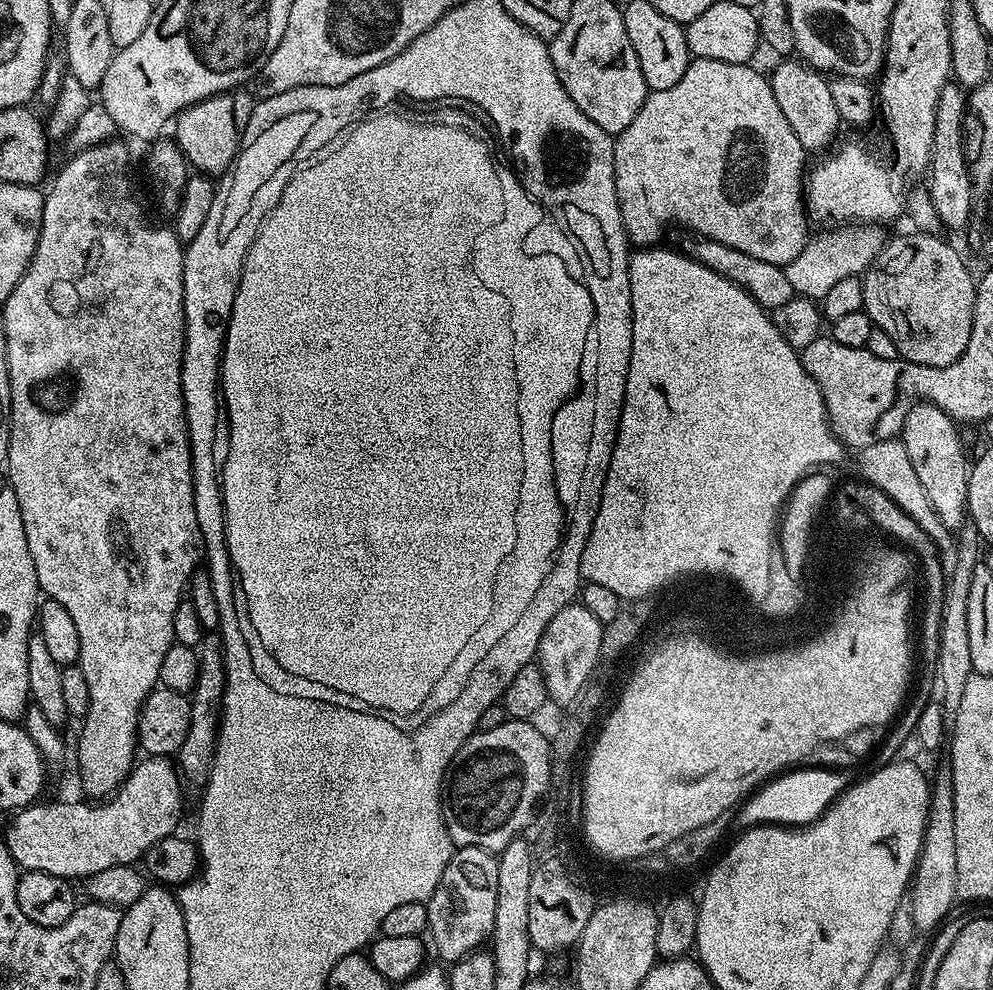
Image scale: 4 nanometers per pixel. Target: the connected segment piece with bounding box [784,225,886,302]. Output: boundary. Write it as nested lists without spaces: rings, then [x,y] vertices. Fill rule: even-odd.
[[[847,225],[831,230],[832,232],[809,239],[794,262],[784,268],[793,291],[814,302],[823,300],[827,291],[842,279],[863,275],[886,242],[885,236],[881,234],[883,231],[875,225]]]

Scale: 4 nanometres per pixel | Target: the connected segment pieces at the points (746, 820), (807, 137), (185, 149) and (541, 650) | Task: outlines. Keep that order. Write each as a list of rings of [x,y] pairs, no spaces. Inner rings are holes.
[[[812,768],[810,770],[790,770],[763,785],[755,791],[740,807],[735,815],[735,823],[742,828],[749,828],[769,824],[772,826],[803,826],[807,823],[819,819],[821,813],[839,796],[847,787],[850,779],[846,773],[840,774],[832,770],[820,770]]]
[[[792,58],[781,59],[784,61],[773,72],[770,72],[774,99],[778,101],[778,107],[782,109],[782,114],[785,116],[786,122],[790,122],[790,130],[794,130],[798,142],[802,142],[805,153],[812,154],[812,152],[820,151],[820,153],[823,153],[825,150],[833,147],[832,139],[836,136],[836,124],[838,125],[836,107],[834,106],[834,98],[830,98],[828,80],[825,73],[816,71],[815,68],[811,68],[803,60],[799,58],[793,58],[793,60],[788,59]]]
[[[248,90],[219,92],[216,96],[183,108],[180,115],[175,117],[176,137],[174,137],[174,143],[180,149],[187,163],[197,173],[211,178],[219,178],[231,169],[234,158],[240,149],[242,138],[246,134],[246,126],[250,122],[250,114],[254,107],[254,99],[252,100],[251,94],[244,91]]]
[[[579,602],[566,605],[558,610],[558,614],[554,614],[554,618],[550,618],[536,647],[535,659],[544,675],[548,698],[553,705],[567,706],[580,693],[590,674],[599,665],[603,633],[604,625]]]

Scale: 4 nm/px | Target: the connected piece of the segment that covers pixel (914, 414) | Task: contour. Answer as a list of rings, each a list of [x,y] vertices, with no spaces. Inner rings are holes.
[[[915,404],[906,414],[904,429],[901,430],[899,439],[906,446],[907,457],[922,482],[922,488],[929,499],[929,505],[933,507],[942,526],[949,532],[959,532],[965,518],[968,515],[968,474],[970,460],[964,457],[964,442],[960,438],[961,429],[956,421],[948,417],[938,406]]]

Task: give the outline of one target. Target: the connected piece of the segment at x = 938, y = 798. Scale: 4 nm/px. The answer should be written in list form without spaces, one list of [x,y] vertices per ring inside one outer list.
[[[944,760],[935,776],[933,774],[929,787],[929,806],[927,812],[927,825],[924,827],[923,846],[913,872],[913,883],[908,894],[908,903],[911,906],[913,929],[919,933],[935,931],[947,916],[953,902],[957,899],[957,843],[954,829],[954,798],[953,798],[953,772],[949,761]]]

